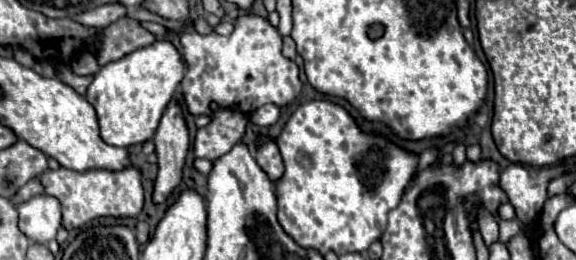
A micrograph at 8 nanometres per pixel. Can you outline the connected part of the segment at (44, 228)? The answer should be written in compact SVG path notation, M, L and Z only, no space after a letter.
M49 194L33 196L17 206L19 228L35 242L47 244L61 226L61 204Z

